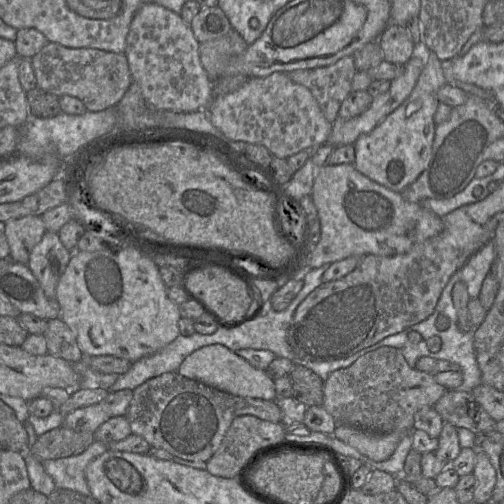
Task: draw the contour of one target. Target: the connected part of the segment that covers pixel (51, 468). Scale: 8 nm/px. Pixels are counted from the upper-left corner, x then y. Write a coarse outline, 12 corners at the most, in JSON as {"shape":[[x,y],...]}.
{"shape":[[94,441],[83,453],[42,461],[58,489],[91,496],[85,470],[108,451]]}

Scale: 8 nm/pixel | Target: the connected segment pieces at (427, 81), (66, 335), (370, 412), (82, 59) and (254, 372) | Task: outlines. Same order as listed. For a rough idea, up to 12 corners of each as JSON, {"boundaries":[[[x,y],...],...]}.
{"boundaries":[[[440,59],[353,144],[354,167],[394,192],[430,162]],[[61,318],[48,320],[42,335],[48,354],[72,364],[84,358]],[[380,347],[324,382],[337,425],[412,432],[448,391]],[[49,41],[30,60],[38,88],[90,112],[132,83],[124,53]],[[221,344],[177,372],[235,396],[276,400],[275,380]]]}

